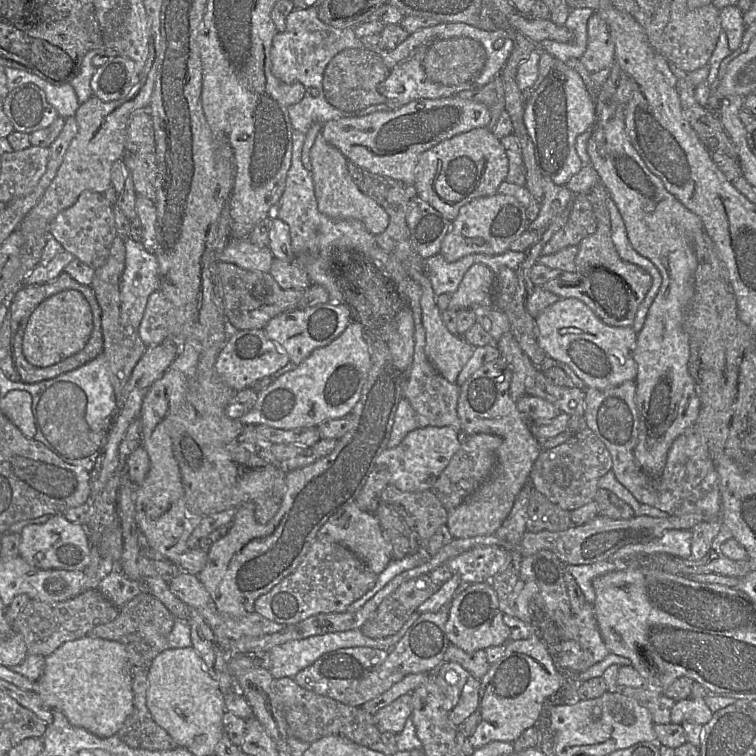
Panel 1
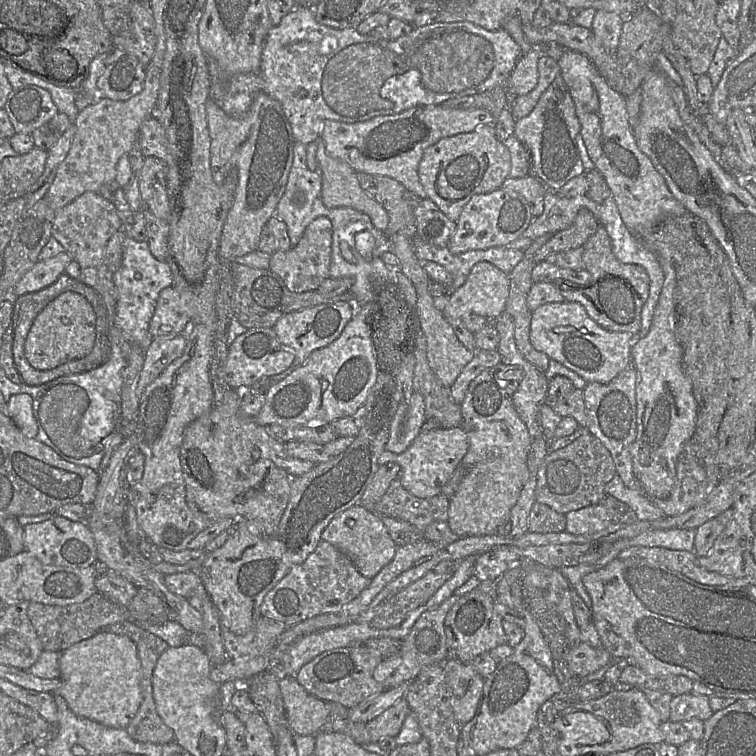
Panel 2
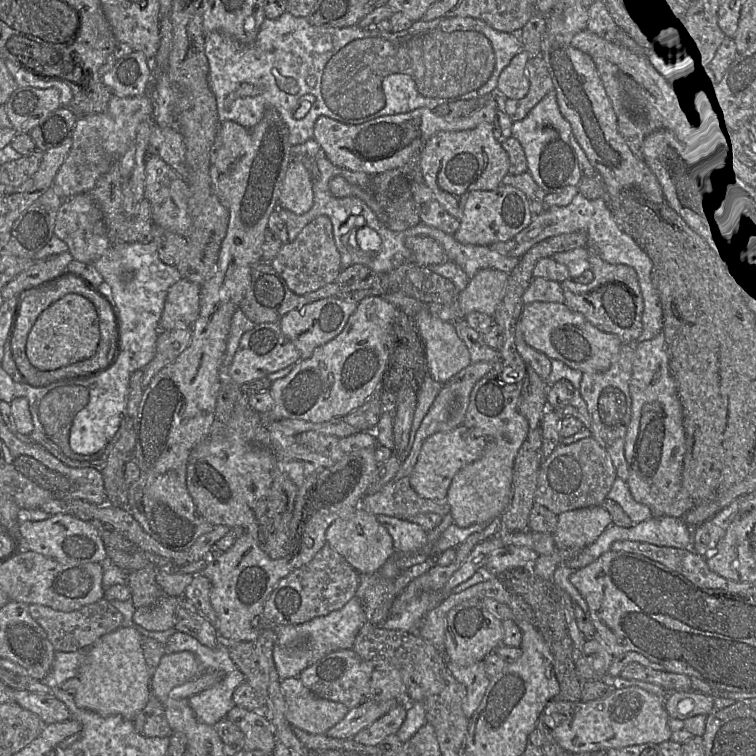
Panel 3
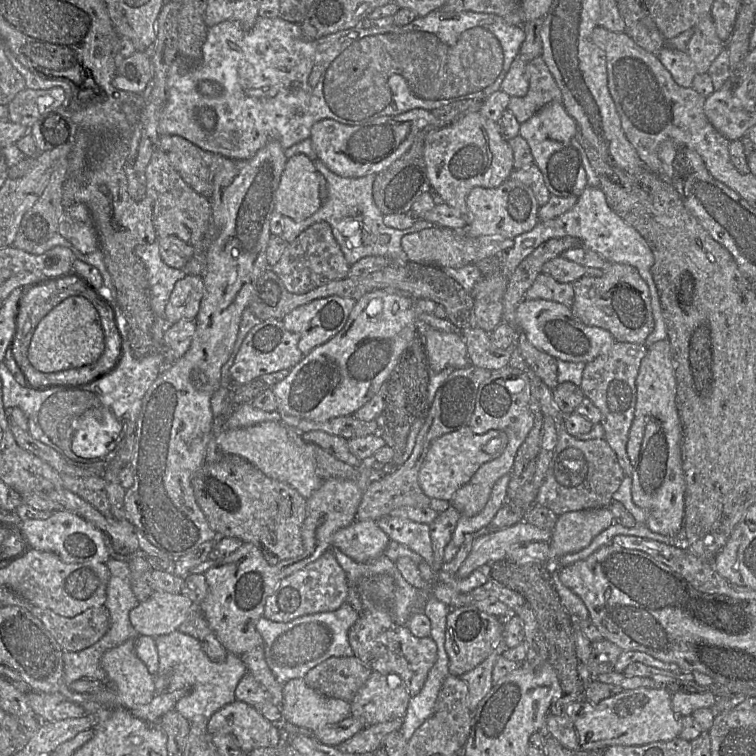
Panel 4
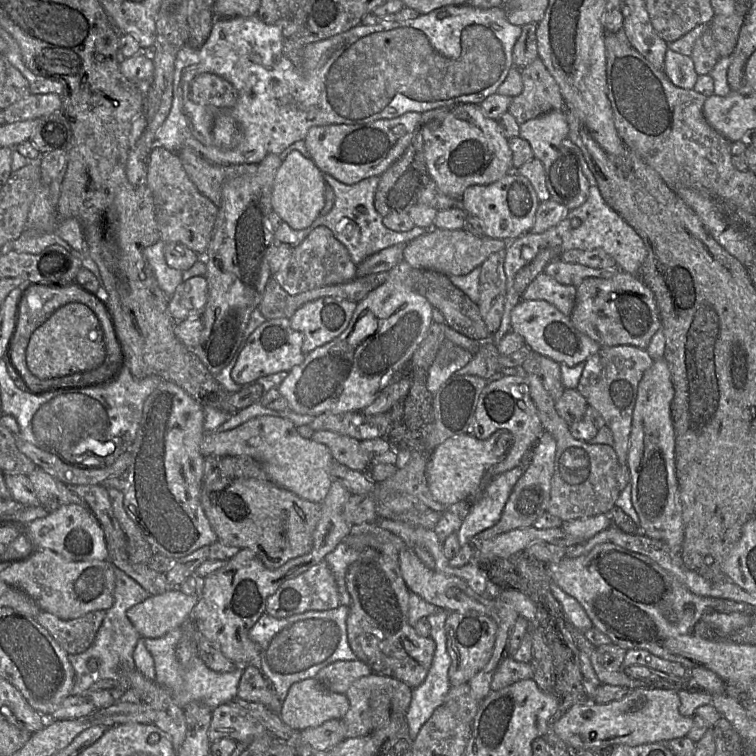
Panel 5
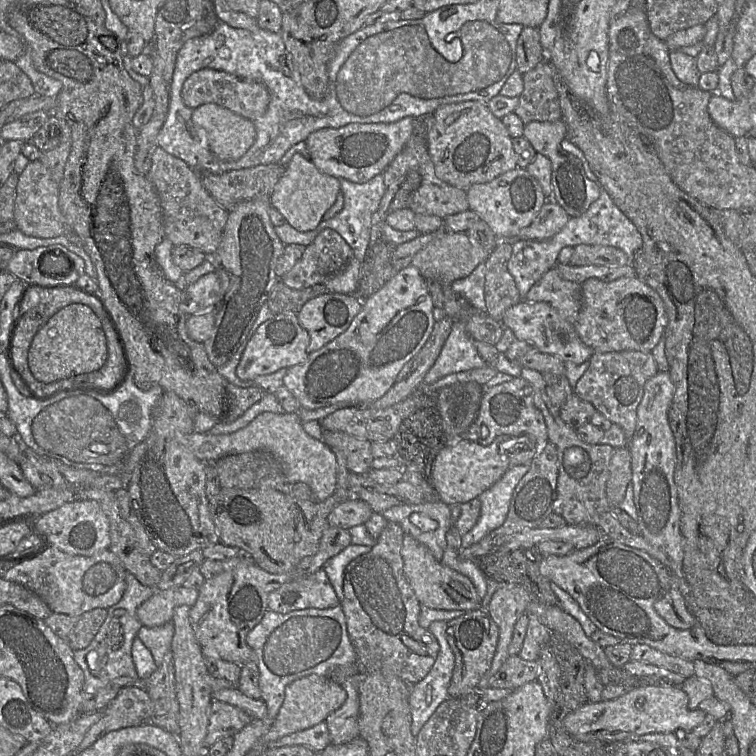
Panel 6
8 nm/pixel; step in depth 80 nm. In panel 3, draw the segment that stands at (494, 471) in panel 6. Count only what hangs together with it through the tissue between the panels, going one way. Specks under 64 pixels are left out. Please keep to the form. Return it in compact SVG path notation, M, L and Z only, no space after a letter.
M465 426L429 436L423 443L417 463L410 477L410 485L415 492L426 499L446 499L454 476L466 465L479 459L491 436L473 436Z

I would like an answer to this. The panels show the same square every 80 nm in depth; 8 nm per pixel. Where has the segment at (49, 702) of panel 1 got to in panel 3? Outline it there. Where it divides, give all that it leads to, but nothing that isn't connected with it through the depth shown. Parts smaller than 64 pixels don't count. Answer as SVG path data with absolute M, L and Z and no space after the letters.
M120 627L100 637L88 648L77 676L79 687L73 695L78 708L102 716L120 715L134 721L151 694L151 678L142 651L142 638L143 635L134 627Z

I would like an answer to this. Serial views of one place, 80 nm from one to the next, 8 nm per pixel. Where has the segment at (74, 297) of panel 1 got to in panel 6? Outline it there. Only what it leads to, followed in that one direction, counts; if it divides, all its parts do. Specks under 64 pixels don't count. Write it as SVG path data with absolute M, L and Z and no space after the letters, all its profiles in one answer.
M70 304L56 312L38 330L29 348L28 366L36 380L53 383L97 371L107 357L107 341L100 319L88 306Z

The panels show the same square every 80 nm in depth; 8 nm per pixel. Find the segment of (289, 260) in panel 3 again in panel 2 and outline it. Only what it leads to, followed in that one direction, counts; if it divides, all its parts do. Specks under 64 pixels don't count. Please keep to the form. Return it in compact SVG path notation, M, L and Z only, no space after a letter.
M320 216L305 229L298 244L286 251L277 250L271 255L269 269L277 274L291 292L315 291L321 282L329 278L332 253L332 223Z

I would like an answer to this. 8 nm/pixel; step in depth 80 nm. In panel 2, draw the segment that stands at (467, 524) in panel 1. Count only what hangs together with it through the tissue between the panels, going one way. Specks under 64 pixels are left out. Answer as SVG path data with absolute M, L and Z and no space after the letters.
M500 362L481 372L470 383L460 405L461 427L469 442L469 450L461 464L468 471L449 499L447 520L451 532L460 538L496 534L529 479L530 435L512 400L523 376L520 367Z

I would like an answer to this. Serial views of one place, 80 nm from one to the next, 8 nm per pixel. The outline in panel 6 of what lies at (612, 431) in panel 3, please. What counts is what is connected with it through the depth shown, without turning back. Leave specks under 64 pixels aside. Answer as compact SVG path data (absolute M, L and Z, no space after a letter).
M626 350L620 352L594 353L589 366L573 388L573 393L590 402L613 424L619 425L628 441L637 423L637 408L642 400L647 380L658 372L651 352Z

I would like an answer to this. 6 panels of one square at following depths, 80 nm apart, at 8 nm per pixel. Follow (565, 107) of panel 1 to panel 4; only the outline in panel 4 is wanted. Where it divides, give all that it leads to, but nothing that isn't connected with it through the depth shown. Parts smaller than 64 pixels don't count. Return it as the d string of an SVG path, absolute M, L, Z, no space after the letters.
M552 101L527 121L521 123L519 135L529 144L534 163L540 169L551 195L579 197L588 186L587 175L582 161L583 150L572 139L578 134L578 126L562 103Z

